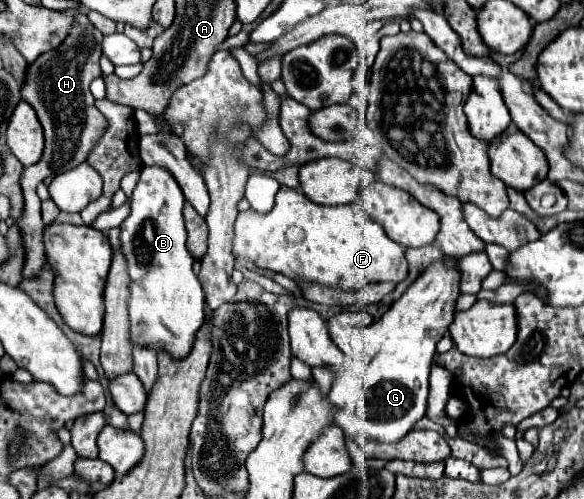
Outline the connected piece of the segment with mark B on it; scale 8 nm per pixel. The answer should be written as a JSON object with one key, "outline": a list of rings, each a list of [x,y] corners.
{"outline":[[[144,166],[140,172],[140,180],[134,188],[130,200],[132,212],[120,226],[120,242],[122,252],[128,262],[128,274],[132,280],[130,286],[130,332],[132,342],[148,344],[154,350],[166,350],[174,358],[184,358],[194,342],[196,330],[204,322],[204,292],[200,280],[192,272],[192,254],[186,248],[186,226],[184,226],[184,196],[174,176],[158,166]]]}

